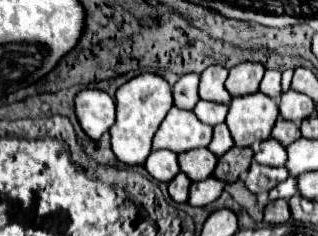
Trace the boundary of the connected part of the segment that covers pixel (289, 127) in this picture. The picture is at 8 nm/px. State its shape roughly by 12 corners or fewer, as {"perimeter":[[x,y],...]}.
{"perimeter":[[279,118],[273,138],[283,146],[301,138],[299,122]]}

